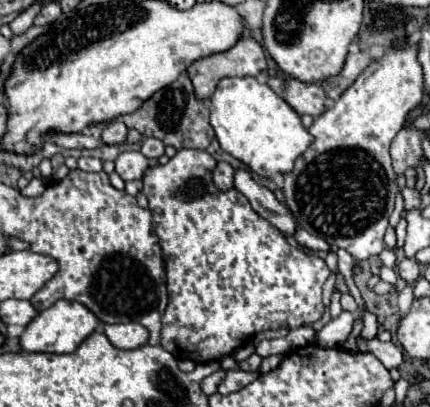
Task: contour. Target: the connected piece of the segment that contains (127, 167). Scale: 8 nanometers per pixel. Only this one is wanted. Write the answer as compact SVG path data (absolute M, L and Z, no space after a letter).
M122 152L114 164L116 174L126 182L142 178L144 170L148 168L148 160L142 156L142 152Z

